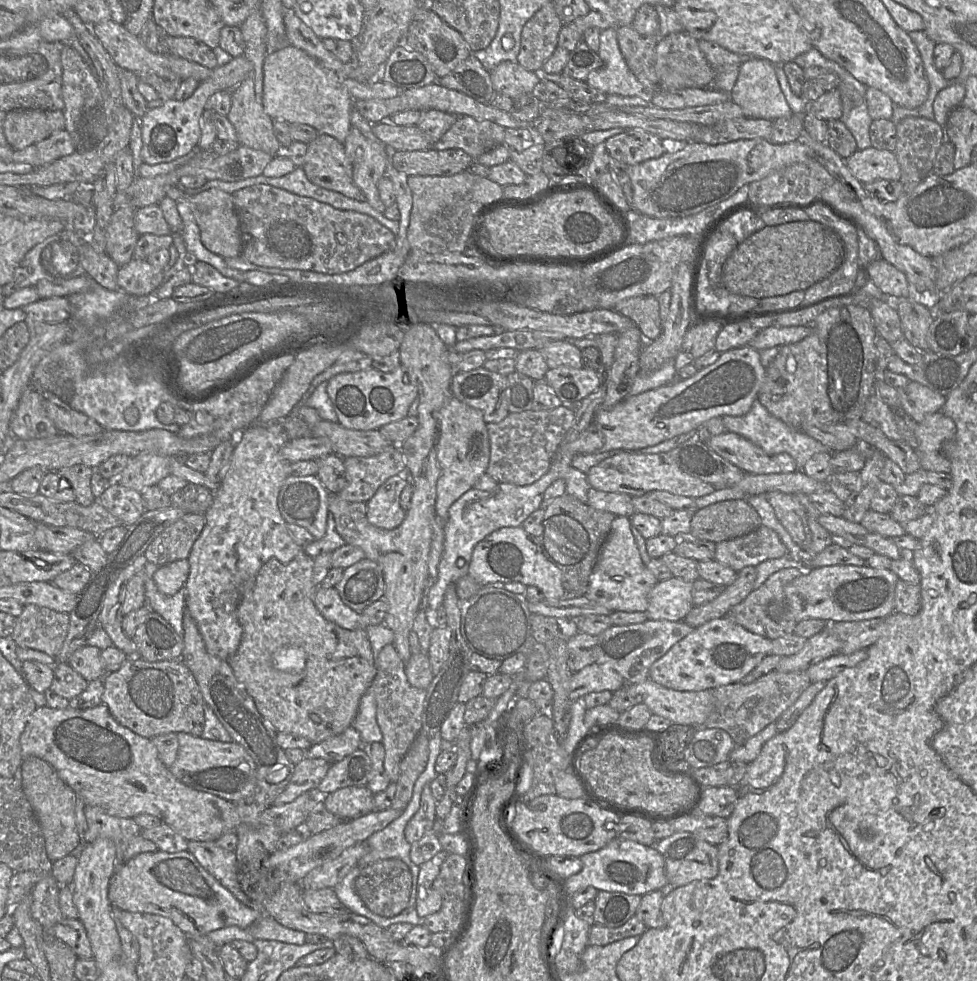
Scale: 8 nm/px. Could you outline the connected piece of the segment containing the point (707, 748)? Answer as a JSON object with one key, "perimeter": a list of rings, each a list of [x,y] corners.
{"perimeter":[[[695,728],[695,734],[686,748],[684,757],[691,769],[710,767],[729,760],[729,755],[736,744],[725,730]]]}

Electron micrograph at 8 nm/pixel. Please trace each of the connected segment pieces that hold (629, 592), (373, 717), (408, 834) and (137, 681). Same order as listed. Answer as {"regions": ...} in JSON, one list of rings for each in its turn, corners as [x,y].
{"regions":[[[[615,517],[610,533],[601,547],[585,594],[611,612],[646,612],[648,594],[658,582],[641,559],[631,526],[630,517]]],[[[372,685],[360,699],[358,712],[351,726],[360,733],[363,746],[382,742],[383,735],[377,723],[376,700]]],[[[430,784],[425,785],[421,794],[420,807],[405,827],[404,835],[410,844],[432,831],[437,803],[432,795]]],[[[129,657],[119,670],[104,678],[102,703],[122,726],[152,739],[169,733],[188,733],[201,736],[205,727],[203,695],[198,683],[182,659],[148,662]]]]}

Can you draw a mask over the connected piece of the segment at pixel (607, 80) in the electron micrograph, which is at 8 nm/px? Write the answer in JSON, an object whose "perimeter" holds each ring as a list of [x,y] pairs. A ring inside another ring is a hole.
{"perimeter":[[[616,28],[601,31],[597,52],[604,64],[588,74],[586,83],[607,95],[639,96],[644,87],[629,69],[620,51]]]}

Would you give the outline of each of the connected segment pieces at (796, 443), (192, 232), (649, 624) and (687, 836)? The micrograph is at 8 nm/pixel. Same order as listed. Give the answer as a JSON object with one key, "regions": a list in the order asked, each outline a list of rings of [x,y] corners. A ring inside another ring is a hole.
{"regions":[[[[756,399],[749,412],[742,416],[723,416],[722,422],[729,432],[736,433],[753,444],[759,446],[768,455],[788,453],[796,462],[798,470],[802,470],[807,460],[814,454],[829,451],[826,446],[803,433],[785,424],[771,415],[769,411]]],[[[177,201],[178,212],[182,219],[180,233],[173,234],[173,243],[169,247],[170,261],[164,270],[163,283],[189,265],[189,260],[206,262],[216,268],[222,275],[239,283],[244,282],[244,272],[230,268],[223,257],[208,250],[202,243],[200,228],[185,201]]],[[[647,620],[639,624],[612,625],[598,636],[597,664],[610,664],[626,683],[640,683],[649,679],[651,665],[675,643],[694,630],[684,621]]],[[[675,832],[655,843],[663,856],[668,889],[717,876],[718,847],[690,832]]]]}

